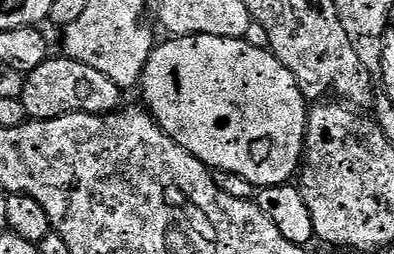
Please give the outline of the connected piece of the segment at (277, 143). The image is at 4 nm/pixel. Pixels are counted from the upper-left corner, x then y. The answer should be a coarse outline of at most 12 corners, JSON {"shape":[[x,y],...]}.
{"shape":[[171,37],[146,110],[206,167],[291,183],[309,103],[270,50]]}

